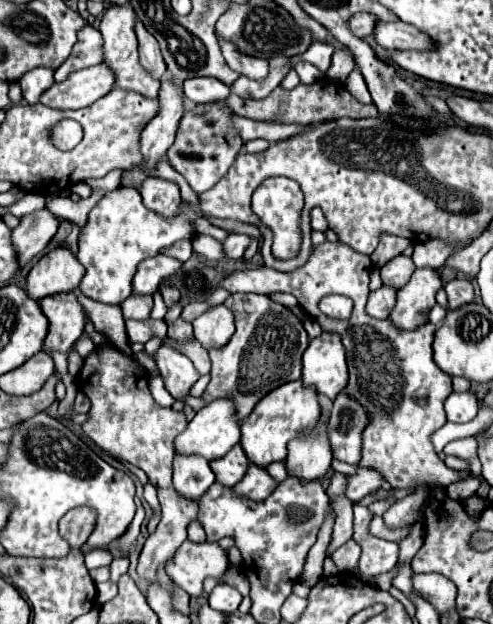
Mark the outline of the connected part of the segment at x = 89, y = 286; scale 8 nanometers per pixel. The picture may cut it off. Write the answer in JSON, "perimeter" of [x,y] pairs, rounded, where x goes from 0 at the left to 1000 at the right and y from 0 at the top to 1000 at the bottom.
{"perimeter":[[[235,303],[219,309],[178,345],[178,354],[162,373],[158,418],[174,428],[174,441],[162,454],[162,466],[203,486],[243,489],[264,476],[268,444],[284,418],[320,409],[329,396],[345,396],[365,383],[389,383],[389,354],[402,345],[369,325],[369,341],[349,351],[320,348],[288,329],[288,316],[276,303]]]}

